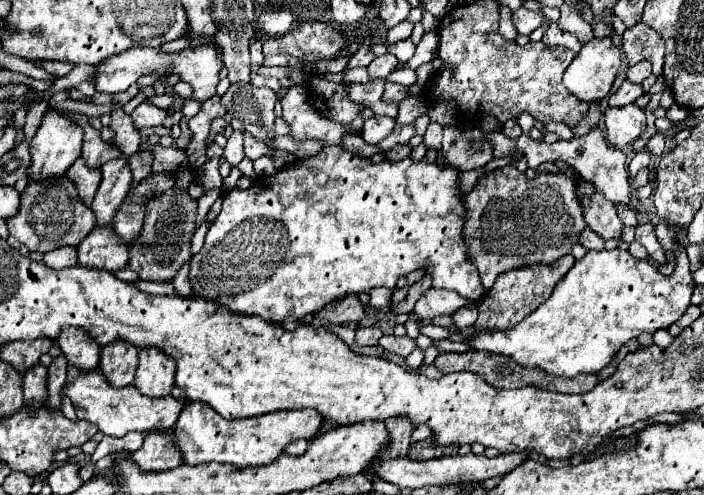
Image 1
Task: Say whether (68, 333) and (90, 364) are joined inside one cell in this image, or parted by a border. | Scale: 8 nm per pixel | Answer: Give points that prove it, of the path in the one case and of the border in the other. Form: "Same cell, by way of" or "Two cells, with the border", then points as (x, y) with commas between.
Same cell, by way of (85, 351)

